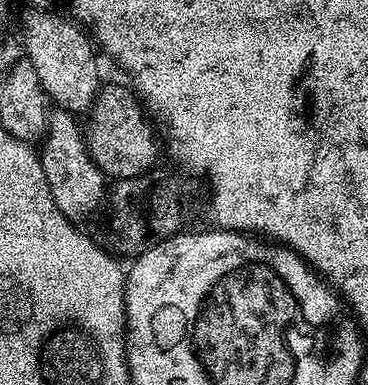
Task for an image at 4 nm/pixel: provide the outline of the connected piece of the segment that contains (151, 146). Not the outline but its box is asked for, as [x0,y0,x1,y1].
[86,81,162,180]

